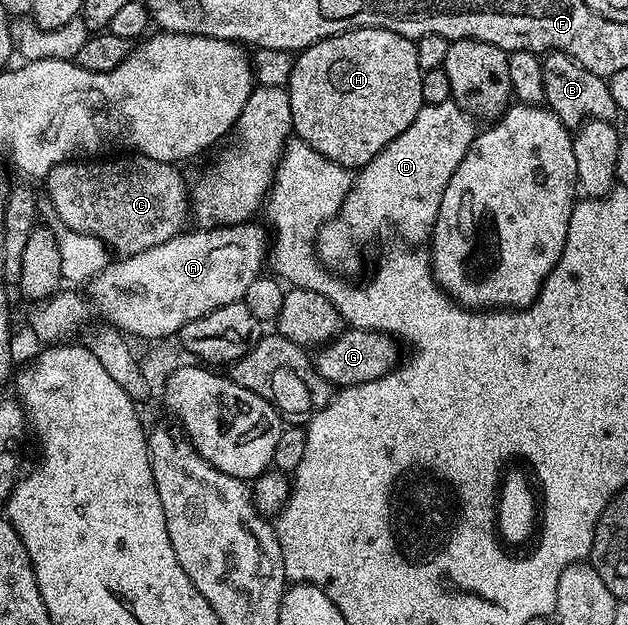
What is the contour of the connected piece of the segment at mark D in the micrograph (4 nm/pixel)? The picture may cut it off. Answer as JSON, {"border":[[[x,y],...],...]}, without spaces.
{"border":[[[455,100],[437,104],[425,104],[418,110],[414,122],[394,138],[387,146],[374,157],[369,164],[364,165],[355,173],[352,188],[346,194],[338,214],[332,220],[327,220],[316,233],[316,254],[321,264],[336,274],[352,274],[360,264],[360,255],[364,252],[364,244],[379,238],[383,232],[397,232],[401,241],[409,245],[418,246],[431,237],[436,219],[438,206],[442,206],[442,194],[446,194],[446,185],[458,170],[458,162],[466,158],[466,150],[474,142],[478,131],[478,124],[472,113],[460,107]]]}

